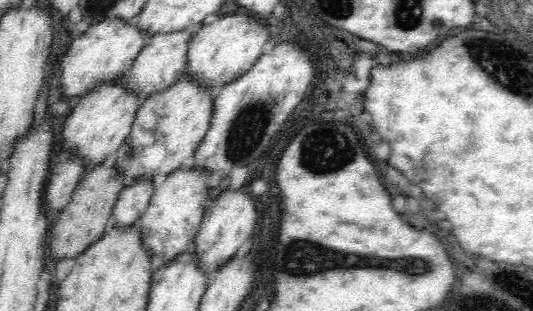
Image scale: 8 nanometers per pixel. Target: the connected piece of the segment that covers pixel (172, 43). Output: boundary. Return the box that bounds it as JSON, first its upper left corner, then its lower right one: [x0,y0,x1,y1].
[125,31,189,105]

